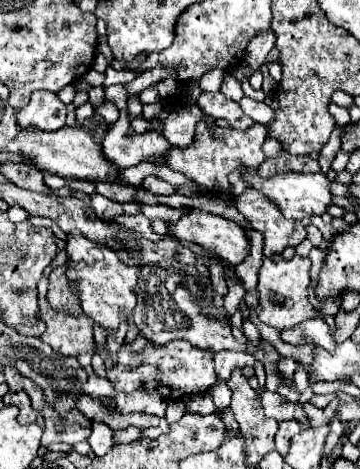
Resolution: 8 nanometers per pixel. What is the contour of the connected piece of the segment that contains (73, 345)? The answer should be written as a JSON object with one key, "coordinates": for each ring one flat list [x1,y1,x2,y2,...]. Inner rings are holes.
{"coordinates":[[42,276,42,280,38,282,38,296,40,296,38,318,46,322,46,332,42,334,42,340,50,344,56,352,78,358,78,362,84,368,88,368,96,352,94,320,86,318,86,314,82,314,80,318,72,318,68,314,58,314,58,310,50,310,50,304,46,302,48,284,50,284,48,276]]}

